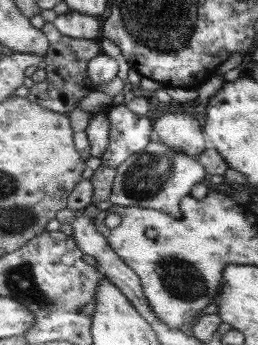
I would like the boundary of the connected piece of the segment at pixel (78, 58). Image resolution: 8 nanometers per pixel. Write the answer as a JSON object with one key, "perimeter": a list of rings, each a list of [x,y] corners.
{"perimeter":[[[47,22],[41,28],[46,33],[50,44],[50,51],[45,55],[44,71],[46,78],[30,88],[31,102],[45,107],[55,113],[68,114],[78,108],[79,101],[91,95],[96,89],[89,79],[88,67],[90,61],[102,53],[99,41],[75,39],[61,33],[54,22]]]}

